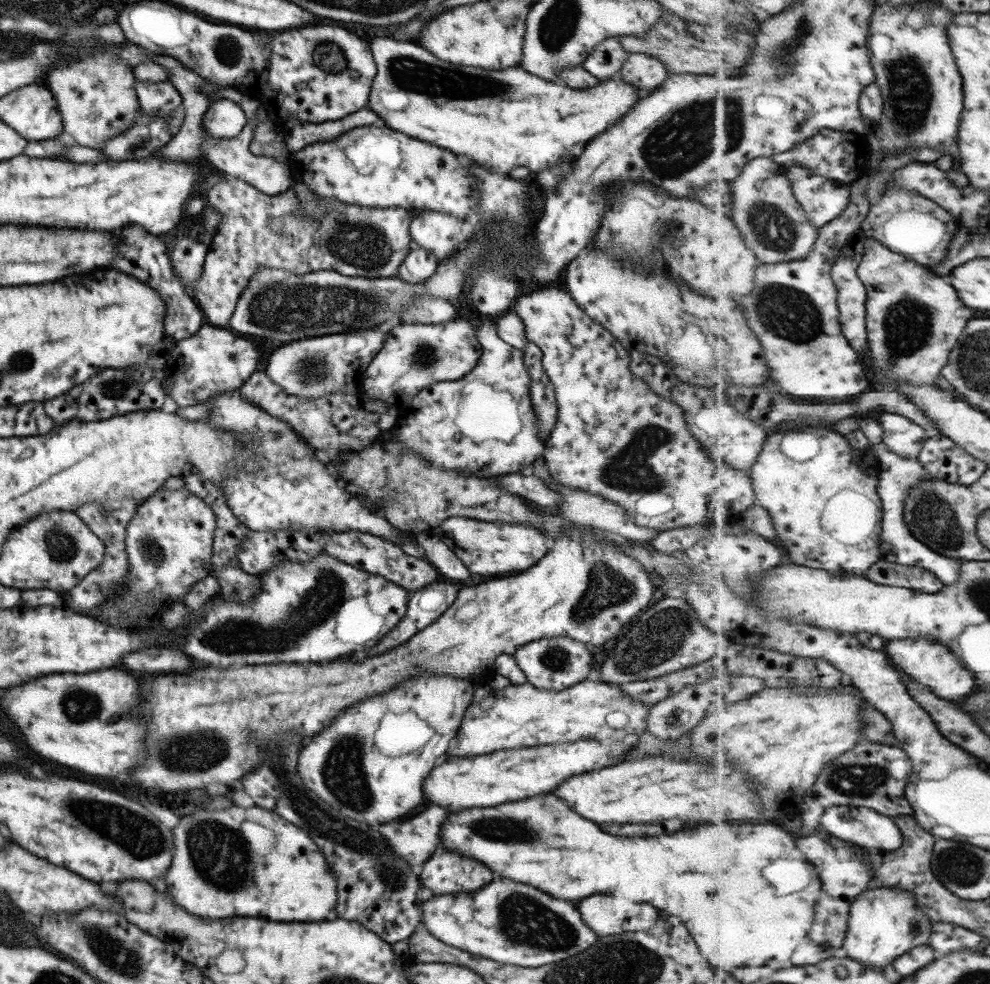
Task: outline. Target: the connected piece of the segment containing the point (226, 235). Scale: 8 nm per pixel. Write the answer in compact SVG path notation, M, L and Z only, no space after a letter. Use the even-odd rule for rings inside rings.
M293 176L292 179L292 186L271 196L258 192L250 184L243 183L242 180L234 177L226 177L207 190L207 204L220 214L220 223L211 237L201 274L193 288L193 298L203 312L207 324L219 328L224 328L228 324L239 294L245 290L248 278L253 276L258 268L278 268L295 276L315 271L335 271L343 276L368 279L396 276L405 255L413 246L408 233L412 218L411 212L396 206L367 208L316 196L312 190L308 190L306 184L299 182L299 179L294 180ZM298 193L309 193L318 202L318 216L314 220L306 218L298 202ZM273 219L279 219L283 223L281 232L272 232L268 228L268 224Z

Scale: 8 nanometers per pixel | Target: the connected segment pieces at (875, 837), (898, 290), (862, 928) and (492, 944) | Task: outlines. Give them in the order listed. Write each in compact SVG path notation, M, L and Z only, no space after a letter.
M833 806L825 812L821 826L832 836L859 844L859 846L865 846L865 848L871 848L873 851L894 851L901 848L904 843L902 831L894 819L880 812L875 812L872 808L849 808L849 806L837 808L837 806Z
M868 237L858 268L868 291L868 368L876 387L896 388L903 383L935 385L958 340L973 318L958 290L932 268L893 252L887 245Z
M871 888L851 906L844 942L847 956L873 968L885 968L906 952L930 942L931 917L916 898L901 888Z
M492 880L491 884L478 888L468 895L473 909L471 920L461 925L448 911L455 897L454 894L434 895L423 902L420 910L422 926L443 944L501 964L535 968L565 960L597 940L596 934L579 920L575 906L551 898L527 884Z

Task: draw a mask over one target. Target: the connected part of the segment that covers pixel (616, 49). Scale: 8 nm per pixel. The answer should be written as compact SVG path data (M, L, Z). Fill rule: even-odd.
M607 37L588 53L581 66L597 80L616 76L628 54L618 43L618 37Z

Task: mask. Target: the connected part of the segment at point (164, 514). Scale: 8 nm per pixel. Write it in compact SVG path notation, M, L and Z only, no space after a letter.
M184 487L177 490L169 490L165 488L159 488L151 496L147 497L136 509L131 517L131 520L127 523L124 536L124 549L126 552L127 565L129 565L127 577L124 578L124 585L118 590L116 595L103 596L110 597L102 605L99 605L94 611L90 612L90 616L103 622L103 624L111 624L111 626L117 626L117 628L145 628L147 626L147 620L153 613L162 606L163 603L169 602L168 600L180 600L181 597L191 588L195 582L205 578L205 576L210 575L212 572L212 564L210 563L210 558L212 555L212 538L214 535L214 530L216 527L216 518L212 513L211 508L207 506L204 500L201 500L197 496L193 496Z

